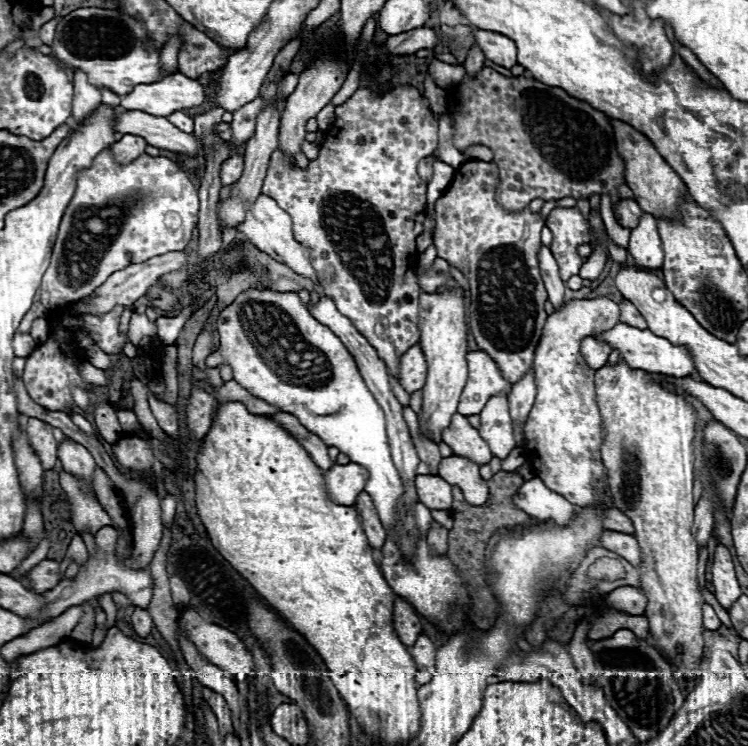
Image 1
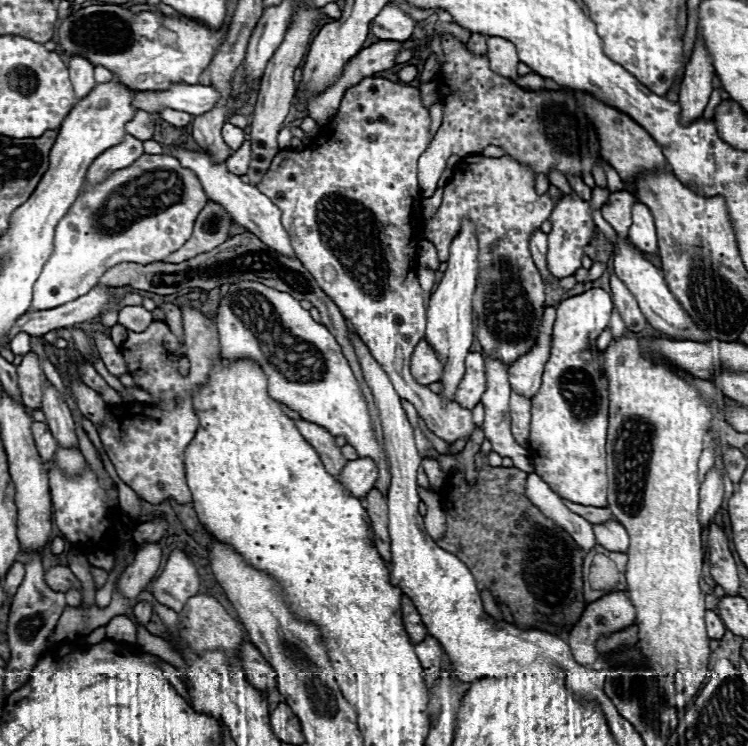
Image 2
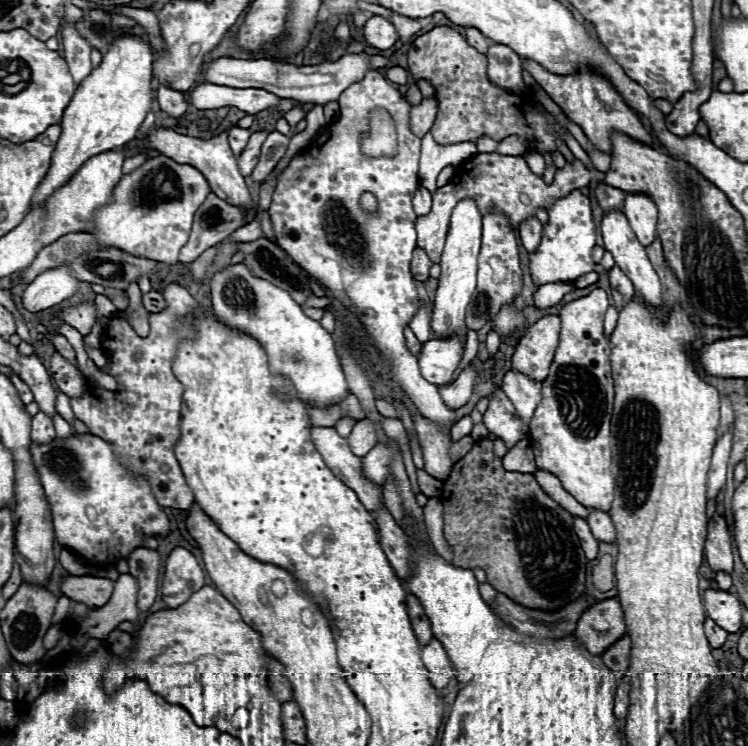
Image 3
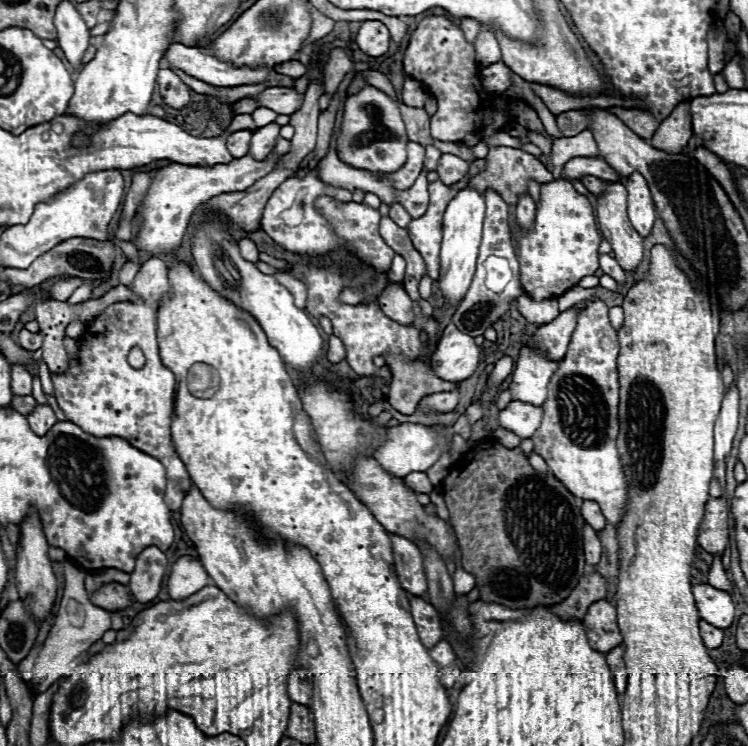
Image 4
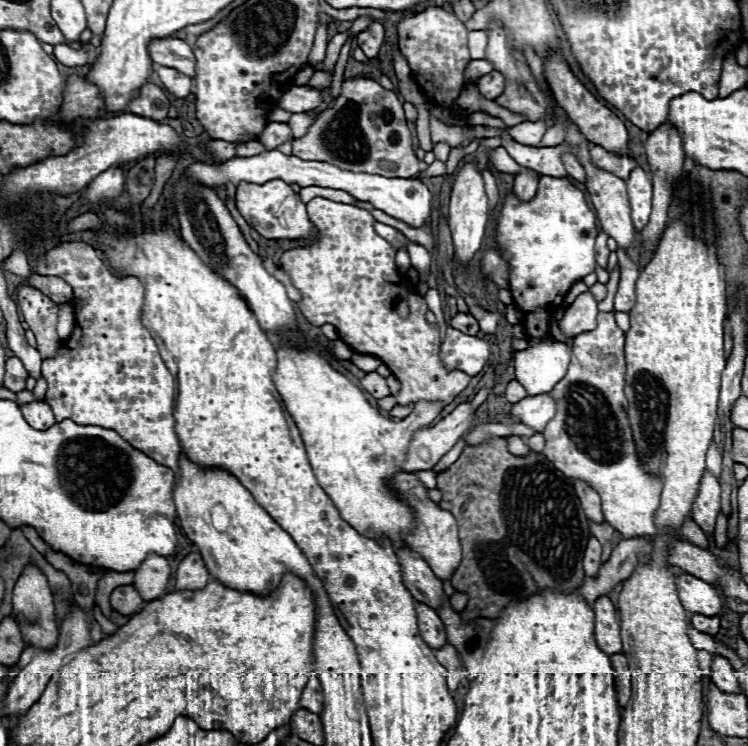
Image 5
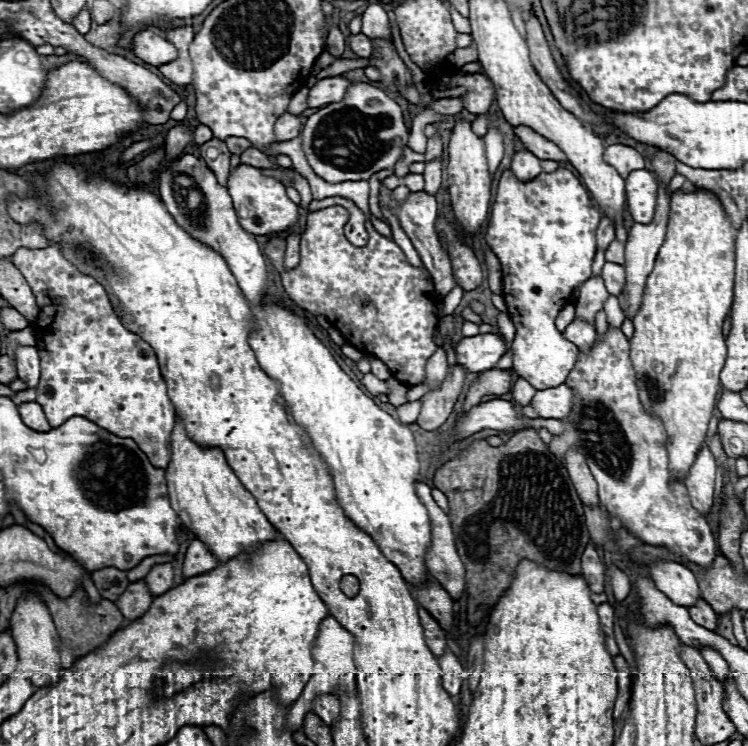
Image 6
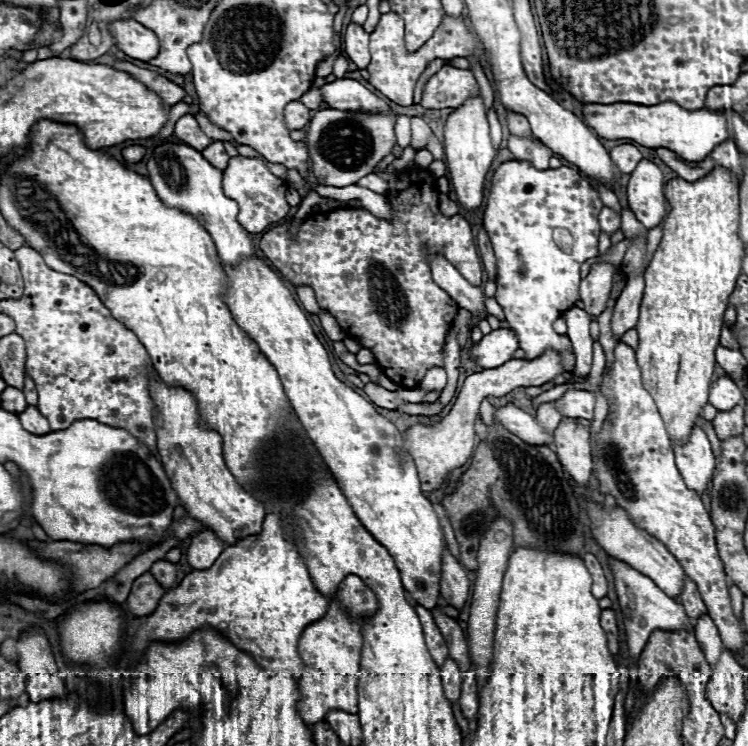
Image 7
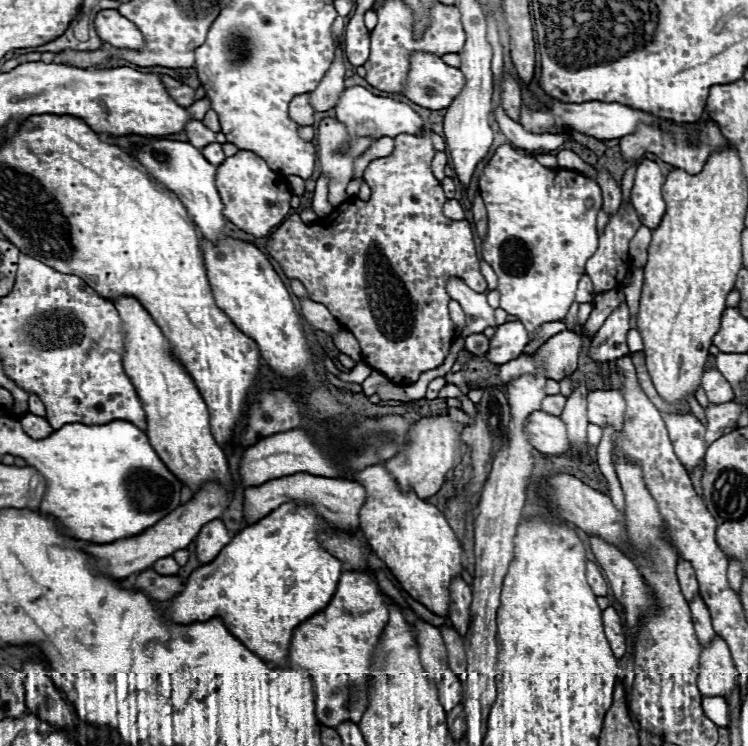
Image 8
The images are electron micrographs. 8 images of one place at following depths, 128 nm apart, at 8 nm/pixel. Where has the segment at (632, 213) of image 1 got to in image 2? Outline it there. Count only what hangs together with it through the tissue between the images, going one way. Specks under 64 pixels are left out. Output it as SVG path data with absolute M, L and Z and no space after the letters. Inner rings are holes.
M622 190L622 192L612 192L608 202L600 208L604 220L624 238L628 236L628 228L630 228L632 206L634 206L634 196L626 190Z

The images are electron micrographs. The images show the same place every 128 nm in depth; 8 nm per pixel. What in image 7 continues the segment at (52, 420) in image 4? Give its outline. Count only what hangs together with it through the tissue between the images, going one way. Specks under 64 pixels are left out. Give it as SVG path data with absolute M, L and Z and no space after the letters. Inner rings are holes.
M28 406L24 412L20 412L20 422L34 436L42 436L42 434L50 432L48 420L34 406Z

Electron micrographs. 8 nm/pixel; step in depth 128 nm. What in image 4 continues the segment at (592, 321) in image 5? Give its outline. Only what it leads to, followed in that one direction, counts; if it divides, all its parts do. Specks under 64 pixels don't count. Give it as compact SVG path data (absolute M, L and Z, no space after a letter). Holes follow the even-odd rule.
M580 304L568 308L566 312L560 312L550 324L540 326L534 332L532 340L528 340L526 346L530 346L532 350L542 350L548 358L560 360L568 350L570 336L572 336L574 328L576 328L580 312L582 312Z

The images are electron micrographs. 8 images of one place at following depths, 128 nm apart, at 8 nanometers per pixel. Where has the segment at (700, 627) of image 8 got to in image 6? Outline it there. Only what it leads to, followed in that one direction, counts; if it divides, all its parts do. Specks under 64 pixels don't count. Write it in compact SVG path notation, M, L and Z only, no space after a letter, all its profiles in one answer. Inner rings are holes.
M702 646L702 656L706 658L706 662L708 662L710 670L714 672L714 676L716 676L720 682L726 680L726 674L730 674L730 668L728 668L728 664L724 662L722 654L720 654L716 648L712 648L712 646Z

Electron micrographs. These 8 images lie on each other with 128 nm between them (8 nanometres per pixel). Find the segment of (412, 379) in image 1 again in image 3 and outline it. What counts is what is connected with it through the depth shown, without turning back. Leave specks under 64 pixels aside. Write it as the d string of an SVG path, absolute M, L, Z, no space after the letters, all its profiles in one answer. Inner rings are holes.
M460 336L428 340L420 352L420 364L424 370L422 376L432 384L448 384L454 378L454 372L464 354L464 340Z

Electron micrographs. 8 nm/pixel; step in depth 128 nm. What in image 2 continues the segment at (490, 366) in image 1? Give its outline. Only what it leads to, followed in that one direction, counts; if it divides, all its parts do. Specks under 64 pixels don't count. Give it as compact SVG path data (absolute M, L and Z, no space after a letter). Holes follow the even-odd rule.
M470 352L466 356L466 370L464 370L464 376L456 388L456 396L454 400L460 404L460 406L466 406L466 408L474 408L482 394L486 390L486 364L484 364L484 356L482 354L476 354L476 352Z

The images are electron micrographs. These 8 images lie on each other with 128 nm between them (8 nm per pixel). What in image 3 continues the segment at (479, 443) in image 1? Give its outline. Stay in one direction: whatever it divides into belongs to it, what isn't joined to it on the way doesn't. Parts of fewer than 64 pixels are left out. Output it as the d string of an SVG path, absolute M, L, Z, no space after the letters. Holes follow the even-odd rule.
M376 70L364 74L362 80L350 84L342 96L338 98L340 116L324 128L318 138L304 148L282 172L278 180L278 188L272 194L272 204L268 208L270 222L276 234L276 244L292 256L310 276L314 276L320 284L324 284L336 300L342 302L346 310L356 314L362 322L370 342L378 348L382 360L386 362L390 378L396 382L398 390L408 396L416 408L432 420L434 424L442 426L444 430L452 428L454 410L448 410L438 394L438 386L430 384L422 378L418 370L418 360L412 356L404 342L404 328L414 318L420 302L414 278L410 274L410 258L416 248L416 214L412 210L412 194L420 186L418 182L418 160L420 160L420 138L410 132L408 126L408 112L410 104L404 96ZM374 108L386 108L398 128L398 154L394 158L364 158L360 154L360 134L368 128L368 114ZM362 192L372 192L378 198L378 212L366 214L358 206L358 198Z

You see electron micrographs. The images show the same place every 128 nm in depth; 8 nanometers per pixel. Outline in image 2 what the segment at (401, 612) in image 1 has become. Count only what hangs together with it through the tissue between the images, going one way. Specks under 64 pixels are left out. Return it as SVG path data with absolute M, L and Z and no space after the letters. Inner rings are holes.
M408 596L402 598L402 618L404 618L404 626L406 626L408 634L410 634L410 640L414 644L422 642L428 636L428 630L422 624L422 618L420 618L418 610L416 610L416 606L412 604L412 600Z

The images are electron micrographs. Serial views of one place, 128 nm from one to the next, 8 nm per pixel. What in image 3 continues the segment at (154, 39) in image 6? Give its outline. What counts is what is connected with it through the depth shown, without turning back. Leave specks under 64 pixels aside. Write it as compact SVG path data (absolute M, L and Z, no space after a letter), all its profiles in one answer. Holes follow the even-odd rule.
M344 54L336 62L322 62L318 66L296 66L296 64L278 64L274 60L266 58L250 58L250 60L236 60L236 58L218 58L208 64L204 64L204 80L218 86L230 86L230 88L260 88L266 92L272 92L280 98L294 98L302 104L326 104L332 100L338 100L342 90L346 86L360 80L368 70L370 54Z

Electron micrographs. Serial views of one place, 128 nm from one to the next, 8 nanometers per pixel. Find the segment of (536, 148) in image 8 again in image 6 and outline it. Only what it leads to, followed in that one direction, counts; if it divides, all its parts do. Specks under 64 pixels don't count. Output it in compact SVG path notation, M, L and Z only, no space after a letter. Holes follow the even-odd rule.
M528 150L514 152L514 158L512 158L512 166L510 168L516 174L516 178L520 178L520 180L536 178L542 172L540 160L532 152L528 152Z

